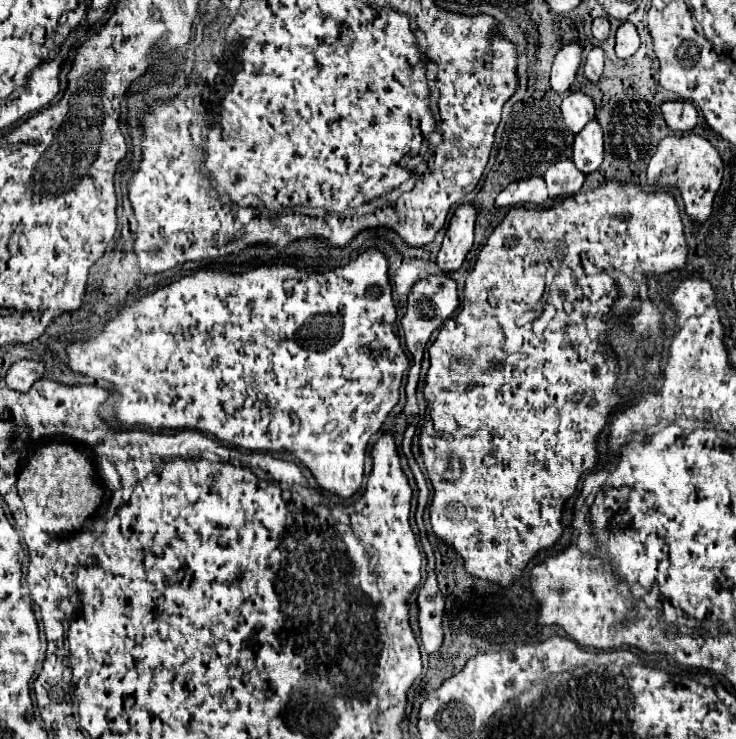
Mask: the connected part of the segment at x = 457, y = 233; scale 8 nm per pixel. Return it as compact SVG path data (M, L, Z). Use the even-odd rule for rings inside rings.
M462 204L454 212L442 248L438 252L438 266L442 272L456 272L460 270L466 254L474 244L474 220L476 210L472 204Z

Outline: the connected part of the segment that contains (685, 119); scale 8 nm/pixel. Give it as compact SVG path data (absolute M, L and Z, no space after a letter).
M684 100L664 102L662 104L662 114L664 114L664 120L666 120L668 128L672 132L680 132L680 134L692 132L692 128L696 126L696 120L698 120L698 112L696 112L694 104L684 102Z

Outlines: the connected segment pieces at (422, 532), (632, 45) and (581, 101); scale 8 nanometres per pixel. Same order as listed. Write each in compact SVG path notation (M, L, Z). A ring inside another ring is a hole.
M410 424L408 432L406 432L406 438L404 438L404 442L402 442L402 452L404 452L406 458L408 458L408 464L410 464L410 468L412 468L412 474L414 474L414 478L416 478L416 484L418 484L418 490L420 490L420 500L418 500L418 508L416 508L416 523L419 528L419 541L422 542L422 548L424 548L426 558L428 558L428 566L426 566L428 578L426 578L426 584L420 586L420 594L418 594L418 608L420 608L420 612L418 612L418 624L420 624L420 632L422 632L422 644L424 644L424 650L426 650L428 654L432 654L432 652L436 652L436 650L444 644L444 630L442 630L444 598L442 598L442 594L440 594L440 590L438 590L436 572L434 572L434 552L432 552L432 546L430 546L430 542L428 542L428 536L423 520L426 502L428 502L428 488L426 488L426 480L424 480L424 476L422 476L422 472L420 472L416 460L414 460L414 454L412 454L412 436L414 436L414 430L416 430L416 426Z
M624 22L618 32L616 32L616 56L618 58L630 58L640 46L640 38L638 38L638 32L634 28L634 24L630 22Z
M570 92L562 100L562 116L572 134L578 134L594 118L594 102L582 92Z

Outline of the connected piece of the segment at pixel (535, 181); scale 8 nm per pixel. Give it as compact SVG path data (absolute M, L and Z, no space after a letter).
M528 178L504 188L496 198L496 206L506 206L506 208L528 206L528 204L542 206L546 200L548 200L548 192L544 178Z

